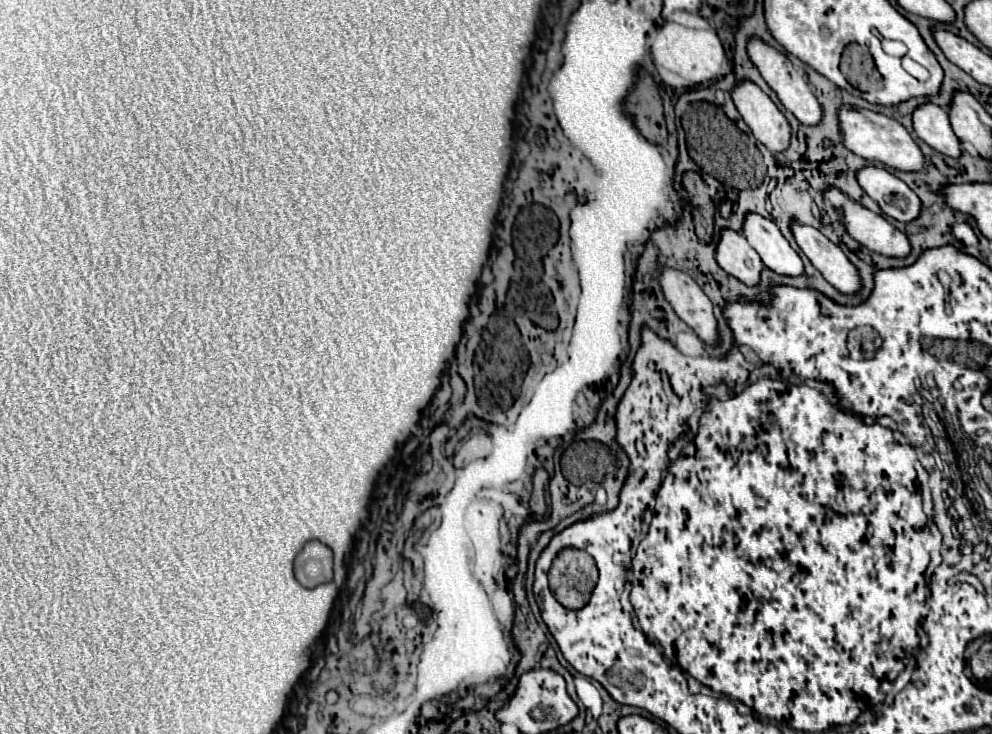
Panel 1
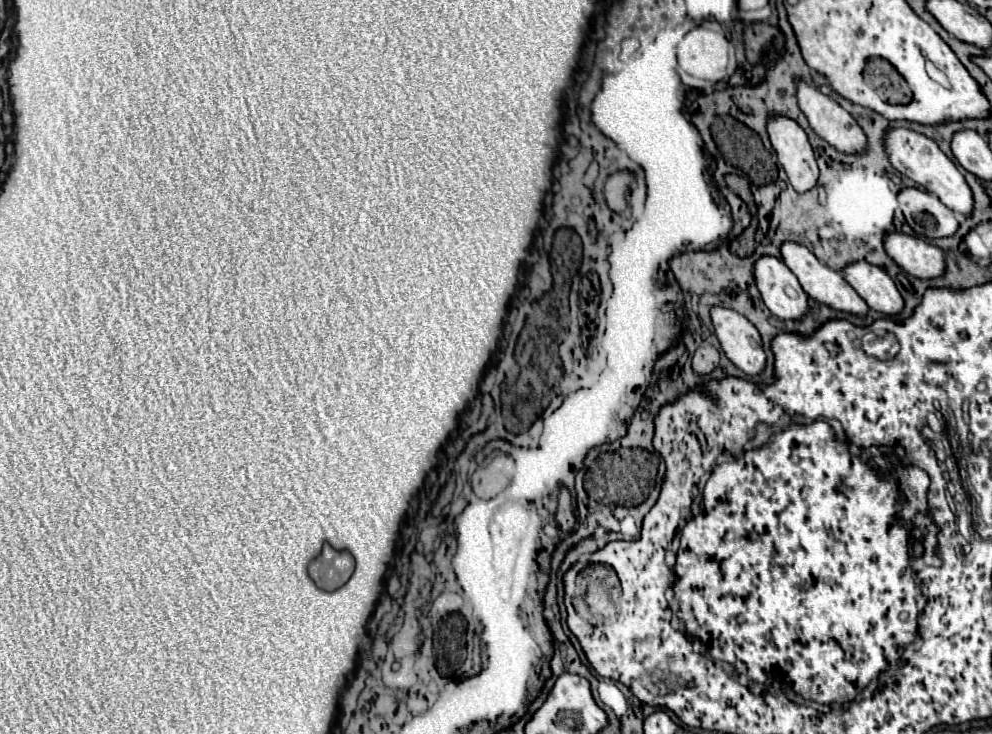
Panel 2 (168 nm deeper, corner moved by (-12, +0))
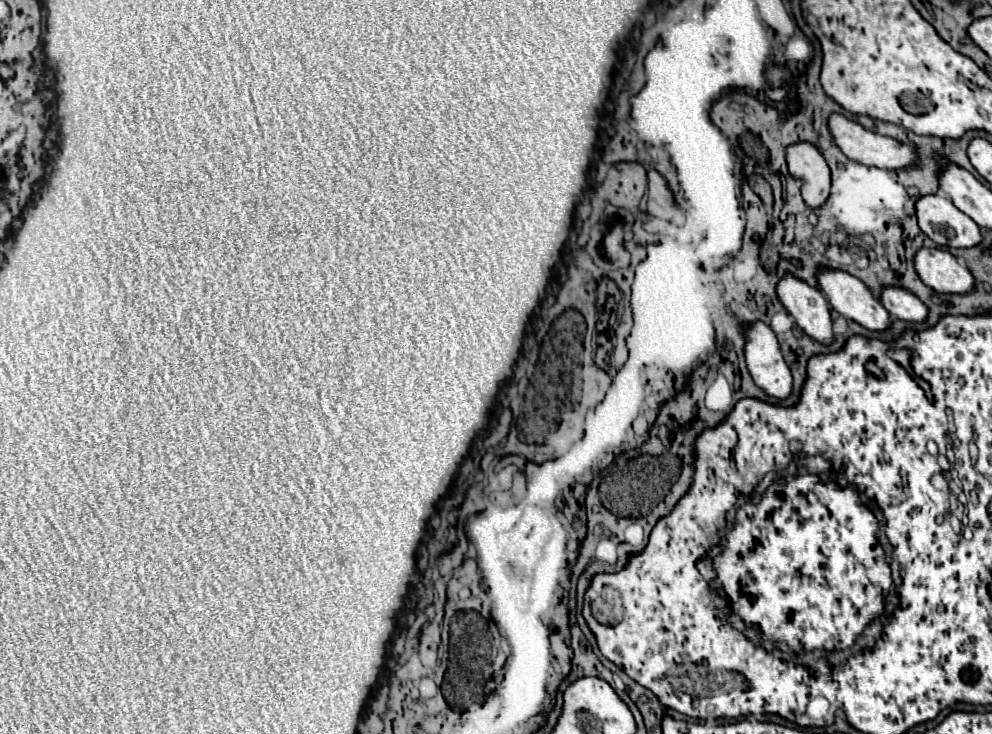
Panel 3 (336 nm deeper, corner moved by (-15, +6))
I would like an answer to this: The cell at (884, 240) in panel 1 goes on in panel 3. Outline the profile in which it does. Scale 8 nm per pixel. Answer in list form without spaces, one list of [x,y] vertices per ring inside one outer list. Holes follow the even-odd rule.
[[[922,248],[914,262],[922,282],[938,294],[968,294],[976,286],[972,272],[946,250]]]

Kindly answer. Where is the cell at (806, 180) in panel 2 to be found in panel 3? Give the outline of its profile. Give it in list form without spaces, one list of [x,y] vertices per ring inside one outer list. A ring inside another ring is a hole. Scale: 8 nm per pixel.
[[[798,142],[788,146],[786,160],[792,178],[800,180],[800,192],[808,208],[822,208],[830,196],[830,168],[816,146]]]

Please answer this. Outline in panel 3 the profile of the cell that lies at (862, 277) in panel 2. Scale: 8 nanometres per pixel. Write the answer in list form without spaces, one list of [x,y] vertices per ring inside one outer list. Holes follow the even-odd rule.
[[[884,288],[880,302],[890,312],[892,318],[914,324],[922,324],[928,318],[928,308],[908,290]]]

